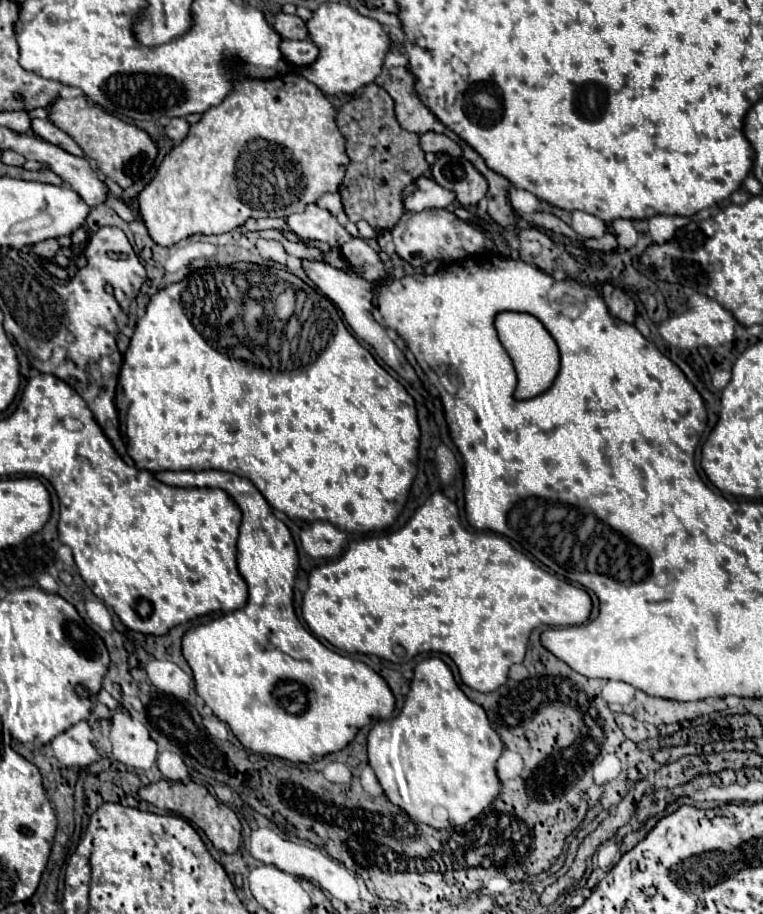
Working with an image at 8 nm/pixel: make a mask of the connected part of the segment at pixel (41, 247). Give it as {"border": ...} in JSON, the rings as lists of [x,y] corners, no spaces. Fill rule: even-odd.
{"border":[[[45,239],[45,241],[35,243],[33,251],[43,259],[53,259],[55,253],[59,251],[59,243],[57,243],[57,239]]]}

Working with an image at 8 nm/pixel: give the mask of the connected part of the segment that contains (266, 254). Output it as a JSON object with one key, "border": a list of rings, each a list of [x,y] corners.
{"border":[[[259,239],[257,243],[255,243],[255,247],[257,247],[257,251],[259,251],[259,255],[263,257],[263,259],[269,259],[269,261],[275,261],[275,263],[281,263],[281,265],[285,265],[287,263],[287,253],[285,253],[285,249],[283,249],[283,245],[279,243],[279,241],[265,241],[265,239]]]}

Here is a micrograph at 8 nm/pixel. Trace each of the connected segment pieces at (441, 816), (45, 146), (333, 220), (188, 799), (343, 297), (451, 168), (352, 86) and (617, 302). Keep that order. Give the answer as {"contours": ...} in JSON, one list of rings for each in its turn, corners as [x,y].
{"contours":[[[[427,657],[415,667],[415,675],[399,717],[377,721],[371,727],[367,735],[367,753],[369,765],[389,801],[417,821],[435,829],[445,829],[447,825],[465,825],[499,795],[501,785],[495,773],[495,761],[503,753],[503,743],[487,721],[483,707],[465,697],[465,693],[457,687],[453,673],[439,657]]],[[[3,127],[3,149],[13,149],[17,153],[21,153],[25,159],[33,159],[33,161],[39,161],[41,165],[45,165],[47,169],[51,169],[53,173],[57,173],[65,183],[71,185],[73,191],[77,191],[81,195],[81,199],[89,205],[89,207],[97,207],[101,203],[107,201],[107,195],[109,195],[109,189],[107,185],[97,177],[97,173],[91,169],[89,161],[85,157],[75,157],[67,151],[63,151],[61,147],[57,145],[51,145],[35,135],[21,135],[21,133],[15,133],[15,131],[9,131],[7,127]]],[[[307,205],[303,213],[293,213],[285,221],[289,231],[297,233],[303,241],[321,241],[339,247],[351,239],[343,225],[339,225],[337,217],[317,205]]],[[[161,779],[157,783],[151,783],[147,787],[139,789],[141,799],[153,803],[159,809],[167,809],[183,819],[187,819],[189,823],[197,825],[213,843],[215,849],[221,849],[225,853],[235,853],[241,845],[241,823],[235,815],[233,809],[229,809],[227,805],[219,803],[215,795],[211,795],[207,791],[205,785],[197,785],[193,781],[189,783],[177,783],[177,781],[169,781],[169,779]]],[[[301,259],[301,265],[303,265],[303,271],[307,273],[307,277],[317,285],[319,291],[342,312],[343,318],[349,323],[349,327],[353,329],[353,333],[355,333],[359,339],[363,339],[363,341],[367,341],[369,345],[373,345],[375,351],[379,353],[379,357],[381,357],[389,367],[393,367],[401,377],[405,377],[407,381],[411,381],[411,383],[421,391],[421,383],[419,383],[419,379],[417,379],[413,367],[409,367],[409,369],[403,367],[403,361],[405,361],[403,353],[401,353],[399,349],[395,351],[395,343],[387,337],[385,329],[383,329],[383,327],[373,319],[373,315],[371,315],[371,301],[373,301],[373,295],[375,295],[375,285],[363,281],[361,277],[349,277],[347,273],[343,273],[343,271],[339,271],[339,269],[335,269],[335,267],[331,267],[331,265],[325,263],[325,261]]],[[[437,155],[437,161],[431,167],[433,181],[441,187],[455,191],[457,201],[463,207],[475,207],[487,193],[485,177],[463,157]]],[[[323,3],[313,11],[313,17],[307,21],[307,29],[311,41],[319,47],[319,55],[311,65],[301,67],[299,75],[315,83],[325,95],[353,95],[379,77],[383,57],[391,41],[377,21],[359,15],[345,3]]],[[[605,283],[603,285],[603,299],[605,299],[613,317],[627,321],[627,323],[635,323],[635,301],[625,289],[615,287],[613,283]]]]}

